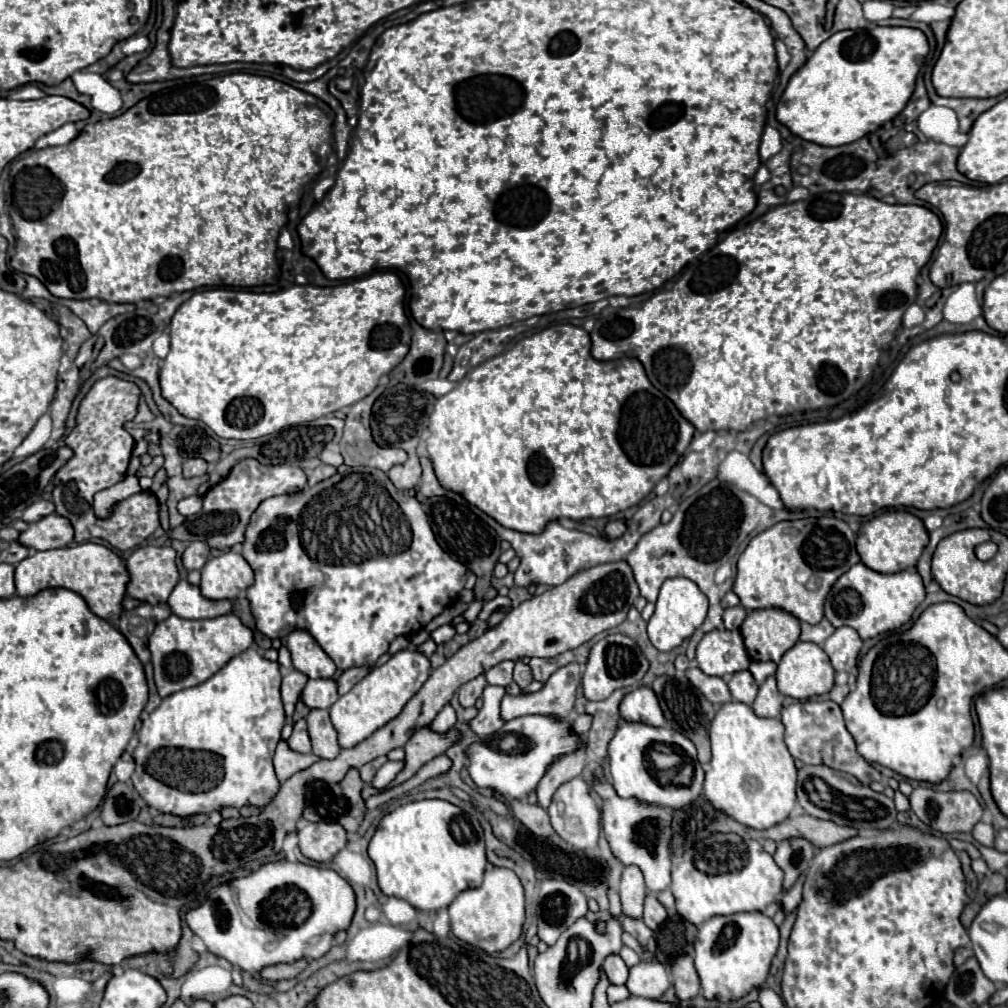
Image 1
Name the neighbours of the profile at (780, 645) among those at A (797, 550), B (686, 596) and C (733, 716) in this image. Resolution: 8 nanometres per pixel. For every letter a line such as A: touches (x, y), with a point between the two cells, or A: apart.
A: touches (780, 609)
B: apart
C: apart

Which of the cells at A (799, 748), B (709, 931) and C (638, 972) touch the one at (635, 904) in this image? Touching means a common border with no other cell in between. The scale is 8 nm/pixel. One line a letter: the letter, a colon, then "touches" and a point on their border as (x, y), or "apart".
A: apart
B: apart
C: apart

